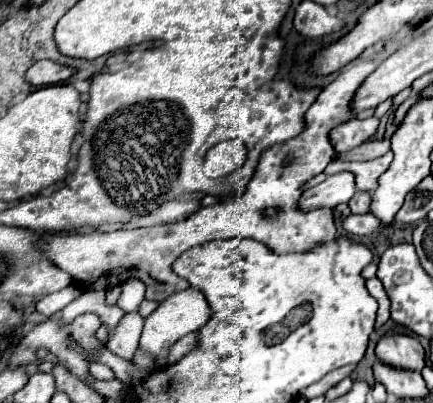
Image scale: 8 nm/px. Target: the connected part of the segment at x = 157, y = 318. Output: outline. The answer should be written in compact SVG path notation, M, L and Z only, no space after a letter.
M191 287L185 289L185 291L173 293L169 299L165 299L165 301L145 319L143 333L141 333L141 339L139 339L139 349L143 349L143 351L153 359L151 371L167 367L167 355L169 355L171 345L173 345L177 339L181 339L183 335L201 329L201 327L209 321L209 317L211 317L211 309L209 309L209 303L207 303L205 295L201 295L199 291L195 291L195 289L191 289Z

